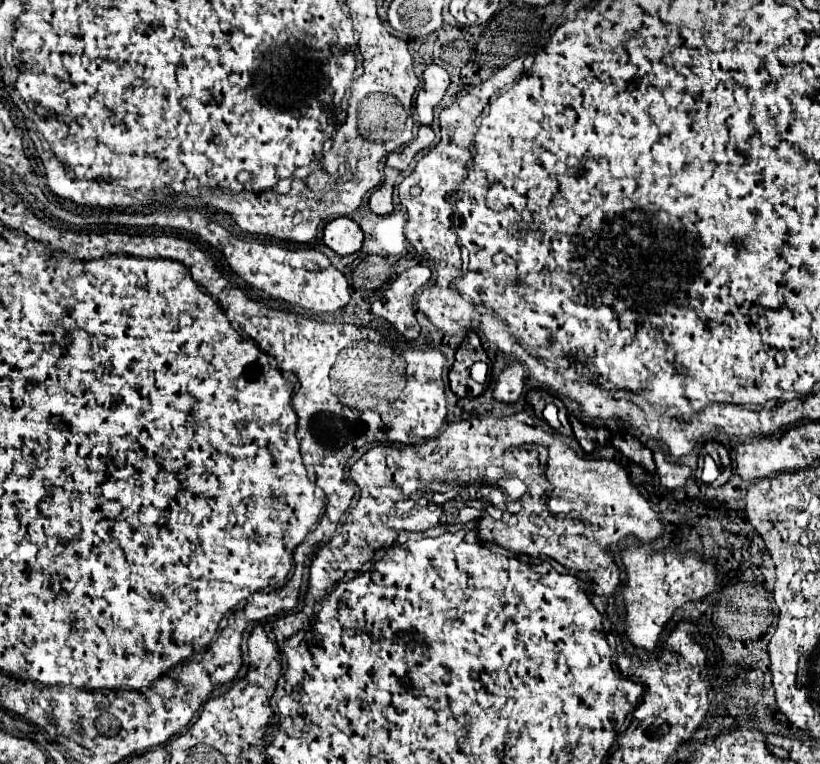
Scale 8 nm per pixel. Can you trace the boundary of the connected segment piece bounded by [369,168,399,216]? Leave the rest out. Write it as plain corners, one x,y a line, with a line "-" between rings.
385,168
385,182
371,194
369,198
369,208
371,212
379,214
379,216
385,216
385,214
391,214
393,210
393,184
399,176
399,170
393,170
393,168

